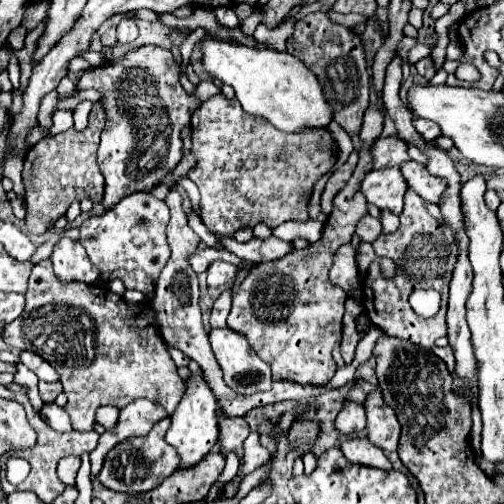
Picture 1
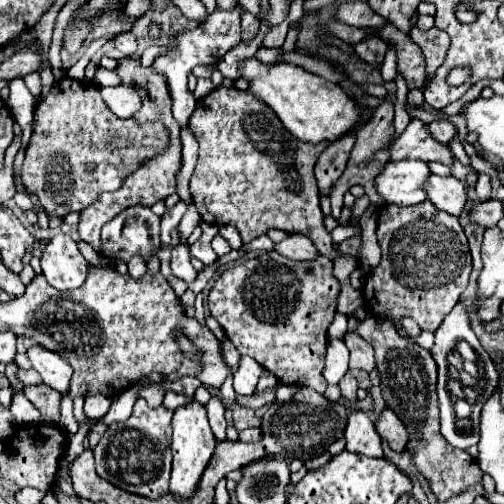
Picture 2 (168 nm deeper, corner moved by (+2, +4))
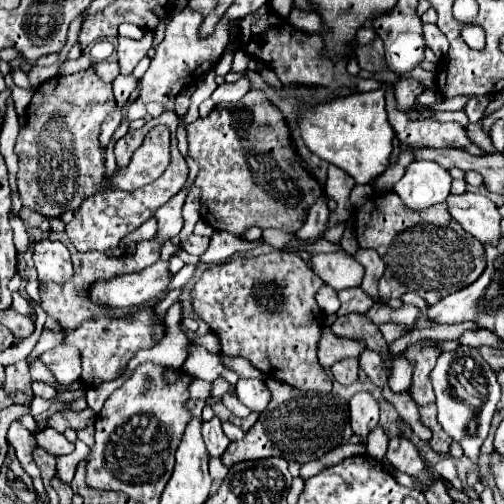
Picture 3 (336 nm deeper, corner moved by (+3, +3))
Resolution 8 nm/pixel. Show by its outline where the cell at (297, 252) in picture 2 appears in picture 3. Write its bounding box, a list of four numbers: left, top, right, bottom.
[310,254,364,290]

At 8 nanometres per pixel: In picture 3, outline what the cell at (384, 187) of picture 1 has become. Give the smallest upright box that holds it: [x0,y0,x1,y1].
[394,160,452,210]

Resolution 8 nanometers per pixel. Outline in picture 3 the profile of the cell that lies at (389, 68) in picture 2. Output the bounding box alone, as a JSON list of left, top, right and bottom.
[296,84,394,184]

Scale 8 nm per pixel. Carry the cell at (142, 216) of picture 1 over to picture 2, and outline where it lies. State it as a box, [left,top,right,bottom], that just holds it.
[103,205,161,261]

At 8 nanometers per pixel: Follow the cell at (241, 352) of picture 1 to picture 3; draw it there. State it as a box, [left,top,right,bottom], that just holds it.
[236,380,270,412]

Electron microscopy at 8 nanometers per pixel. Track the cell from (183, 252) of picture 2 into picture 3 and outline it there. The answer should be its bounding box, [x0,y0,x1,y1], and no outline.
[90,260,172,306]

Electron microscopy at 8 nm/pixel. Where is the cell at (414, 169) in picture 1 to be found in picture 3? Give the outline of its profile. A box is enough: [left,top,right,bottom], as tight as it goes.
[446,192,500,244]

